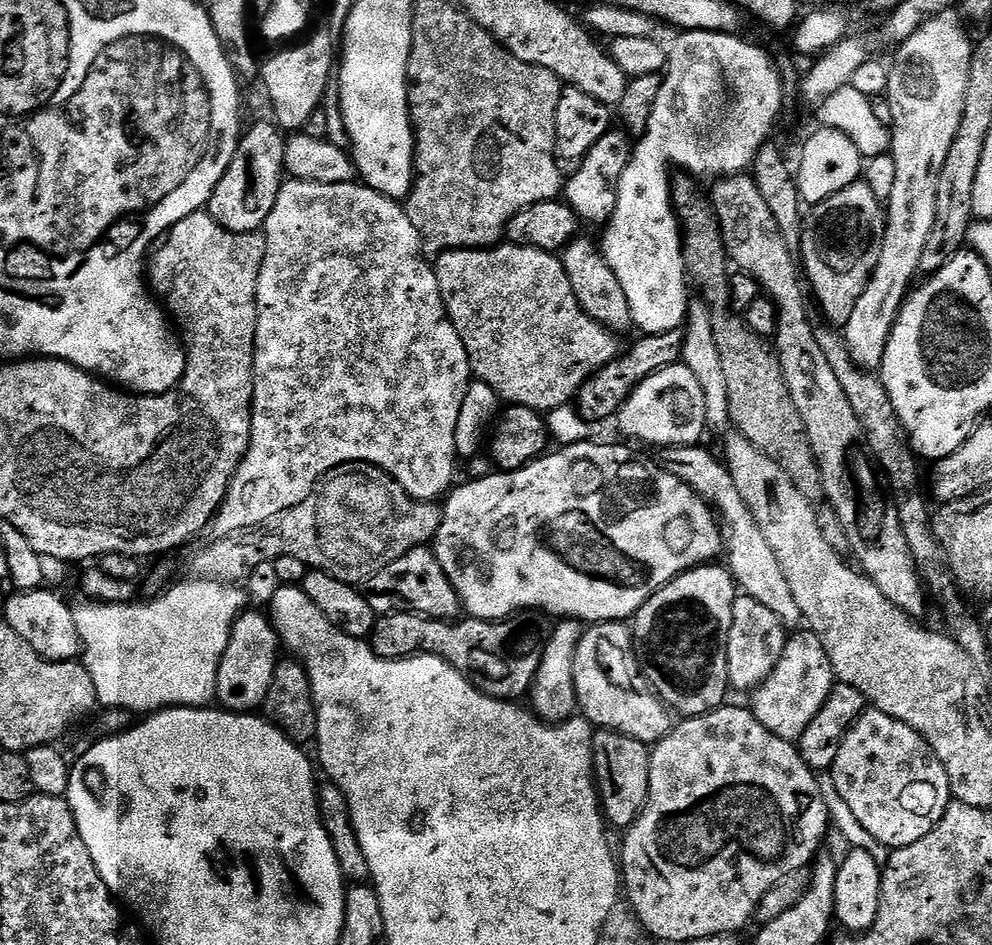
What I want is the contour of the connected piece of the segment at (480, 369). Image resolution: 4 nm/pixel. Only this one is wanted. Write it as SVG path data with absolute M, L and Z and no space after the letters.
M501 242L491 248L455 248L449 252L441 252L435 257L434 267L444 309L454 326L454 330L458 330L458 338L462 338L462 346L466 346L466 354L472 367L473 377L486 382L486 386L493 388L501 401L507 402L509 405L533 408L535 412L547 414L553 412L558 406L572 404L580 392L580 387L595 372L602 370L610 362L614 362L617 356L621 355L621 337L617 333L611 332L606 326L594 322L594 318L590 318L590 314L586 314L582 310L578 298L574 298L574 290L570 290L570 278L566 278L563 259L557 253L511 242Z

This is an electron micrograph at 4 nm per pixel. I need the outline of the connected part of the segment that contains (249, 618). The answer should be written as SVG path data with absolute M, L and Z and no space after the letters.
M245 610L240 613L240 617L232 623L232 633L230 642L222 654L222 662L218 666L218 686L216 687L216 700L221 709L229 712L255 713L263 709L266 694L270 694L270 682L274 682L274 670L277 660L281 659L282 645L280 635L277 634L271 619L260 612Z

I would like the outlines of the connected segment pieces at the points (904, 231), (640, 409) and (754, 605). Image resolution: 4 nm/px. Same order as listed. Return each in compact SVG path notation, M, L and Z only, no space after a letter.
M949 10L932 16L895 49L896 61L891 61L890 64L890 82L886 95L890 102L890 114L894 114L890 129L894 186L888 189L884 241L880 247L880 257L871 278L868 279L866 290L862 290L862 298L858 298L858 303L854 306L854 314L850 314L850 322L846 322L842 330L844 341L850 350L850 358L854 358L854 362L865 372L875 373L882 366L886 342L896 324L900 307L904 305L913 287L912 279L920 272L922 250L926 250L926 238L930 238L930 230L934 230L938 174L942 174L942 162L946 162L946 153L954 143L954 134L958 134L962 110L966 107L966 85L970 82L970 58L974 40L973 37L968 37L964 27L966 24L959 11Z
M684 363L650 374L632 391L629 400L620 407L618 421L628 436L644 444L657 444L660 450L675 444L700 444L706 433L706 402L698 378Z
M743 594L737 595L734 602L734 622L730 626L728 639L728 675L729 685L740 692L751 693L760 687L760 684L778 666L784 653L786 643L786 629L784 623L777 618L762 602L754 602L754 598Z

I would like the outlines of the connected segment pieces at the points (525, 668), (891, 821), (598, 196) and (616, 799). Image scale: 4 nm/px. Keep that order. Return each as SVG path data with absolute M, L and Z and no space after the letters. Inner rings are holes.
M529 610L527 612L521 612L507 620L474 620L471 618L460 618L455 622L451 620L432 620L428 616L417 616L415 612L389 612L381 615L377 619L374 630L370 637L370 643L373 650L375 650L377 657L381 660L402 660L405 656L418 656L421 654L427 654L429 656L440 656L450 666L454 666L458 671L465 673L469 680L480 689L481 692L485 692L488 696L494 697L496 700L507 700L509 702L519 701L519 696L527 697L532 691L532 683L534 678L538 674L538 668L542 666L542 656L546 654L546 646L552 638L552 629L554 627L553 617L539 611Z
M875 710L865 711L856 719L855 726L848 731L838 750L838 758L834 758L830 775L838 786L838 794L846 798L858 822L862 822L862 826L866 826L866 830L890 850L926 838L954 800L952 779L946 774L946 766L936 757L936 751L925 742L922 734L906 726L906 722L898 722L898 718L890 718L890 714Z
M610 130L606 134L602 134L602 138L598 138L598 142L594 142L590 154L586 154L584 161L569 175L572 176L569 180L567 177L566 183L563 185L563 199L583 223L585 220L588 224L607 225L616 209L616 203L620 197L618 182L622 178L622 170L626 170L626 166L632 160L634 147L627 131L616 131Z
M600 730L592 738L592 763L602 811L613 829L627 830L640 816L650 790L649 745L621 732ZM613 824L613 825L612 825Z

